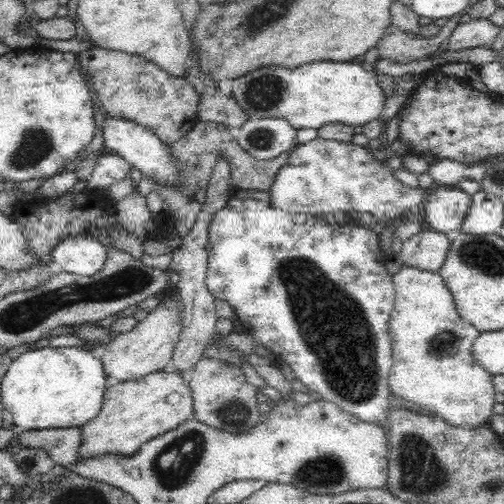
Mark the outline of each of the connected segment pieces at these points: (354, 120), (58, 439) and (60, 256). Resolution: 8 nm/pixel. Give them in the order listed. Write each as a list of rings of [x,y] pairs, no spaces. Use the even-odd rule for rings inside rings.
[[[318,61],[294,70],[282,66],[258,66],[232,78],[231,94],[248,118],[283,118],[296,130],[319,129],[332,122],[363,126],[383,111],[385,94],[376,74],[366,65]]]
[[[81,427],[24,431],[19,438],[23,448],[42,448],[55,465],[69,467],[80,458]]]
[[[70,235],[58,240],[51,251],[51,260],[60,264],[64,272],[78,276],[96,274],[104,260],[107,248],[103,241],[92,235]]]

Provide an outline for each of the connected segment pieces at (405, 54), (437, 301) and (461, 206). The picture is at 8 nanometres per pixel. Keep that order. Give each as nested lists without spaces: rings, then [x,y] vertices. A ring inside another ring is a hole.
[[[459,15],[450,17],[449,22],[432,38],[414,37],[412,33],[404,33],[391,24],[377,42],[379,58],[392,59],[398,64],[408,64],[414,60],[434,57],[441,44],[448,40],[454,27],[460,23]]]
[[[400,266],[392,276],[395,288],[395,306],[389,321],[389,337],[392,345],[393,364],[387,378],[389,390],[412,404],[418,404],[430,414],[444,419],[452,427],[466,430],[488,425],[497,390],[492,375],[475,362],[472,347],[480,332],[460,317],[451,290],[439,272],[420,270],[415,266]]]
[[[435,187],[424,200],[426,228],[454,236],[460,231],[470,200],[471,196],[460,189]]]

